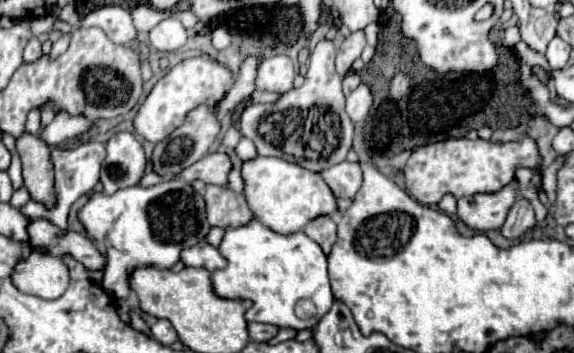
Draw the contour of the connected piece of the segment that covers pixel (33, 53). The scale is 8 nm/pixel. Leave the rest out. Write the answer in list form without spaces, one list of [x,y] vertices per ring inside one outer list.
[[[32,38],[30,42],[28,42],[28,46],[24,48],[24,62],[26,64],[32,64],[32,62],[36,62],[40,56],[42,56],[42,50],[40,50],[40,40],[38,38]]]

